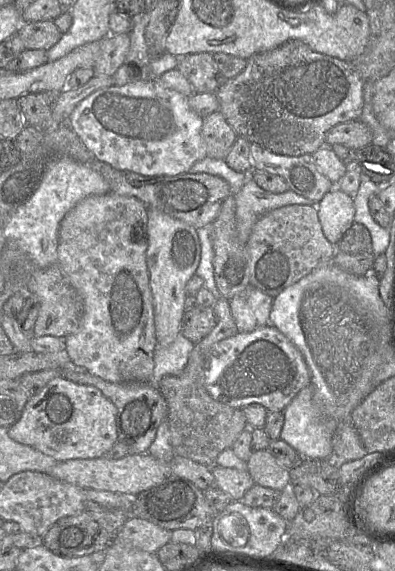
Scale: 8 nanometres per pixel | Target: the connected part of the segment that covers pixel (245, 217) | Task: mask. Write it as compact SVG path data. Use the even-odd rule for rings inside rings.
M249 178L234 196L236 231L238 240L242 244L247 243L254 224L267 212L291 204L316 204L318 206L318 203L292 190L286 190L283 193L268 192L258 186L252 178Z

